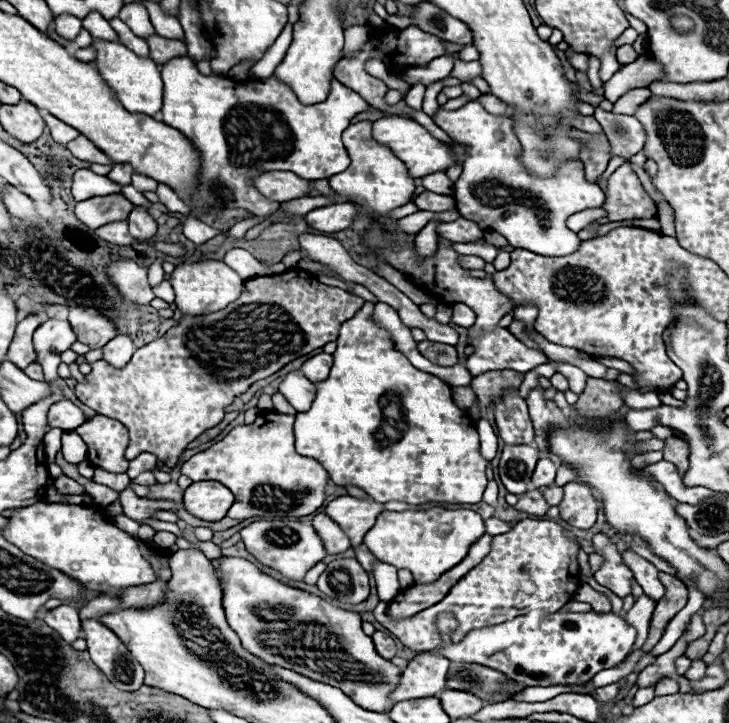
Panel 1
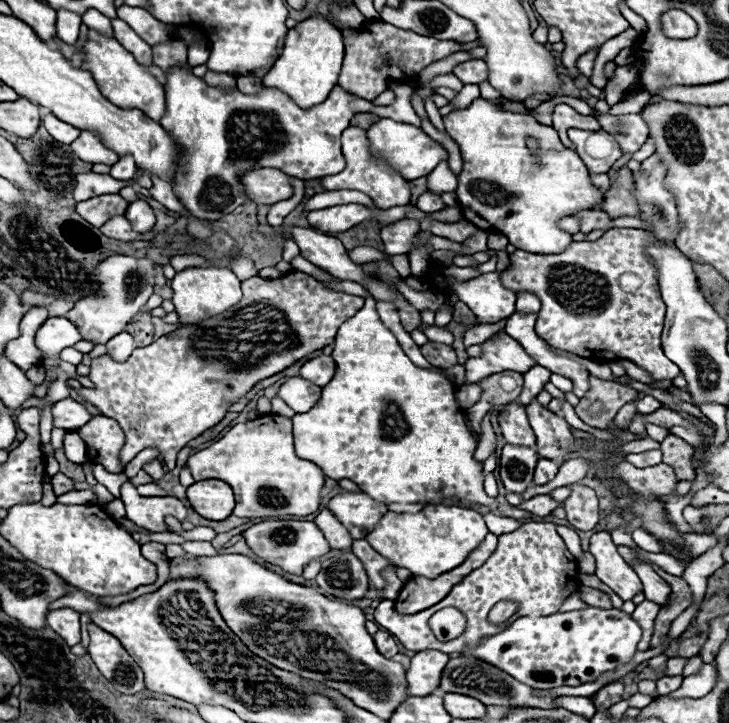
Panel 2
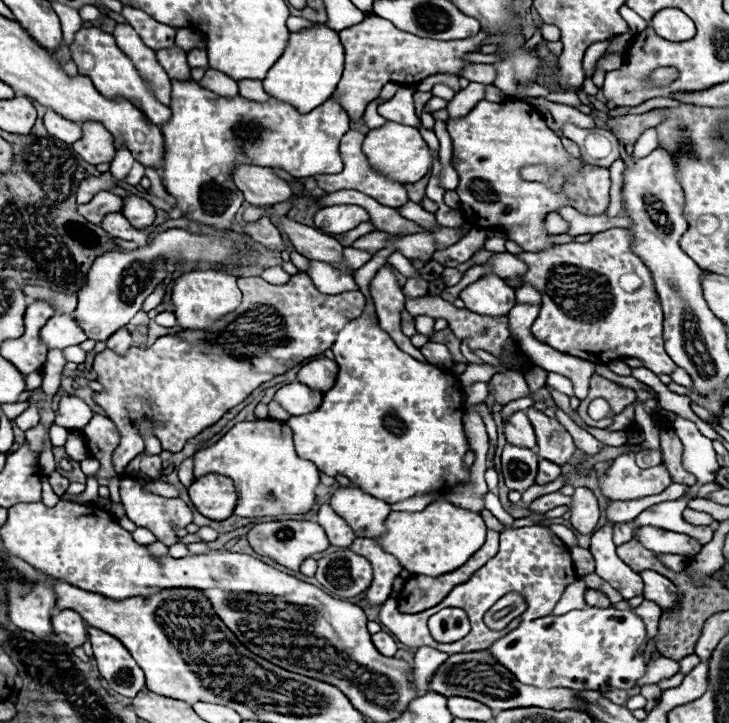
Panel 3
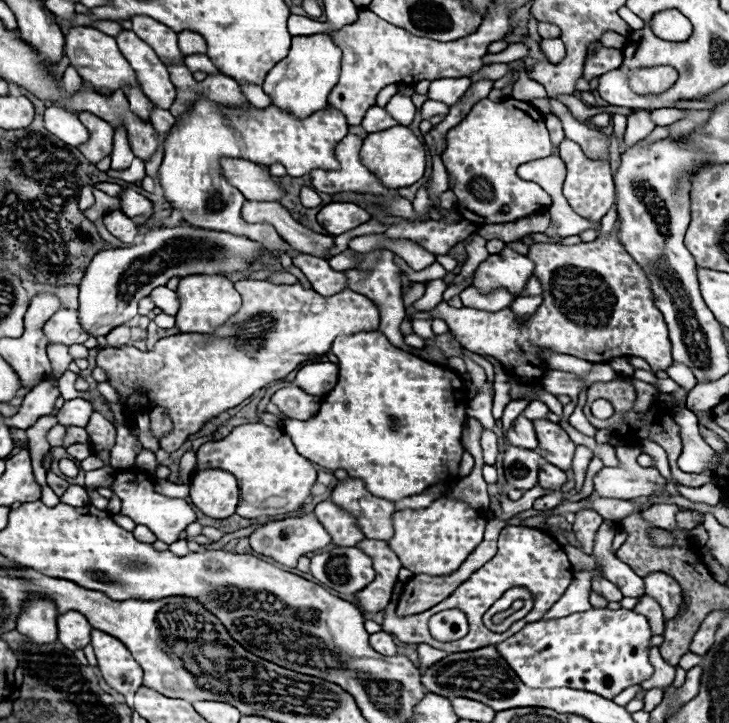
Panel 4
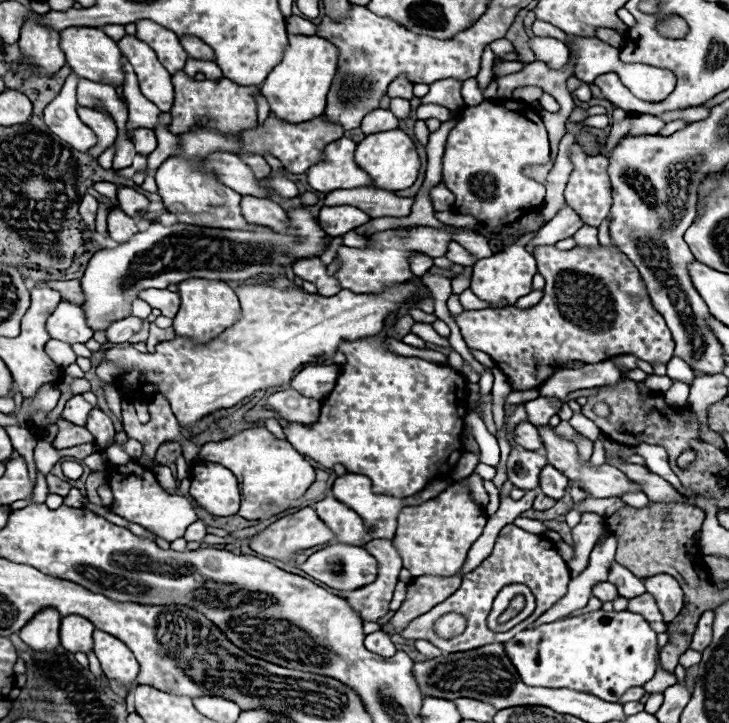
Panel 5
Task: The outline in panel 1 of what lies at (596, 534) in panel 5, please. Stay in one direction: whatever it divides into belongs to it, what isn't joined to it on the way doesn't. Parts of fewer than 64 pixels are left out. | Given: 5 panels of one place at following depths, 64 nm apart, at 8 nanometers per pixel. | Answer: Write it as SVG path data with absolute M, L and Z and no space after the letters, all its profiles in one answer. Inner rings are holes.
M572 482L564 486L564 500L558 504L560 518L572 524L574 528L588 530L596 524L598 518L598 500L592 488Z

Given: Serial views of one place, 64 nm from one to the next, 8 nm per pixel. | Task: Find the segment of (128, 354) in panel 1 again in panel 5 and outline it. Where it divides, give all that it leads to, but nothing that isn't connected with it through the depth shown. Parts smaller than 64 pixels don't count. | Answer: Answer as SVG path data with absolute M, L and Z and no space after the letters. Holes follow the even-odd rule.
M150 314L147 318L136 318L136 316L126 316L122 320L116 320L112 322L112 326L108 326L106 330L106 336L108 336L108 342L114 342L114 344L122 344L122 342L128 342L132 338L132 334L140 332L142 328L142 322L148 320L148 322L154 322L156 317Z

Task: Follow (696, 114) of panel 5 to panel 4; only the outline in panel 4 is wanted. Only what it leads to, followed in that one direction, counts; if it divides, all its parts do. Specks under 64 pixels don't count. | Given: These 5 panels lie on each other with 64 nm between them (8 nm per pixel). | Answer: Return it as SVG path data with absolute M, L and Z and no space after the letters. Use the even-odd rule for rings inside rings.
M660 108L660 110L654 110L652 112L652 120L658 124L658 126L668 126L676 120L682 120L686 114L686 110L680 110L680 108Z

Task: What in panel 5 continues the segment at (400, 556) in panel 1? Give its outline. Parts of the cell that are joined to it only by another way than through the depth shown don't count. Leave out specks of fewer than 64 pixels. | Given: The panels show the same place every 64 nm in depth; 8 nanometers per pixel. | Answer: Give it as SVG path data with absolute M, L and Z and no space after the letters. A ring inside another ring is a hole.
M464 482L450 484L442 494L422 506L406 506L398 516L394 546L404 560L412 578L424 574L456 576L462 570L466 554L486 526L486 512L478 506Z

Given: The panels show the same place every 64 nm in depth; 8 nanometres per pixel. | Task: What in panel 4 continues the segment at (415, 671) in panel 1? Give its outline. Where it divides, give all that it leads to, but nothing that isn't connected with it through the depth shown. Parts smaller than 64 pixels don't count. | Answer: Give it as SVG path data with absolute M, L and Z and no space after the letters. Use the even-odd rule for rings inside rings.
M418 644L418 656L420 656L420 668L432 666L432 662L438 662L440 658L444 658L444 650L432 648L430 644Z

